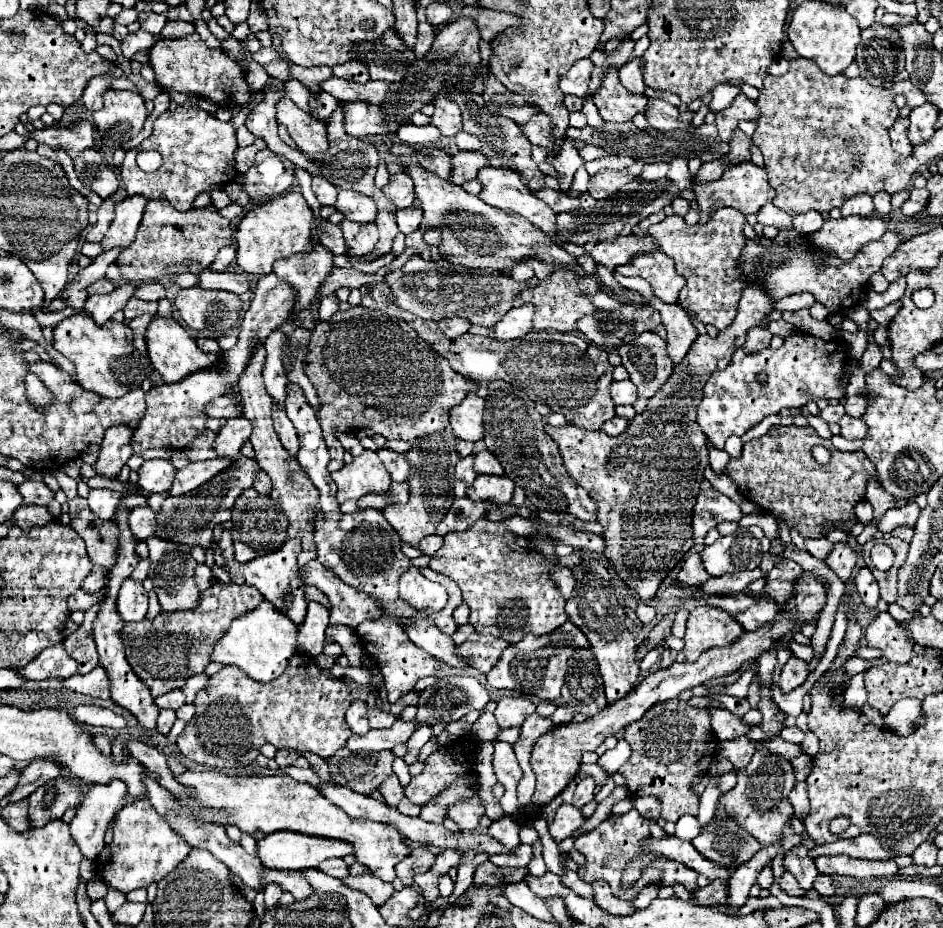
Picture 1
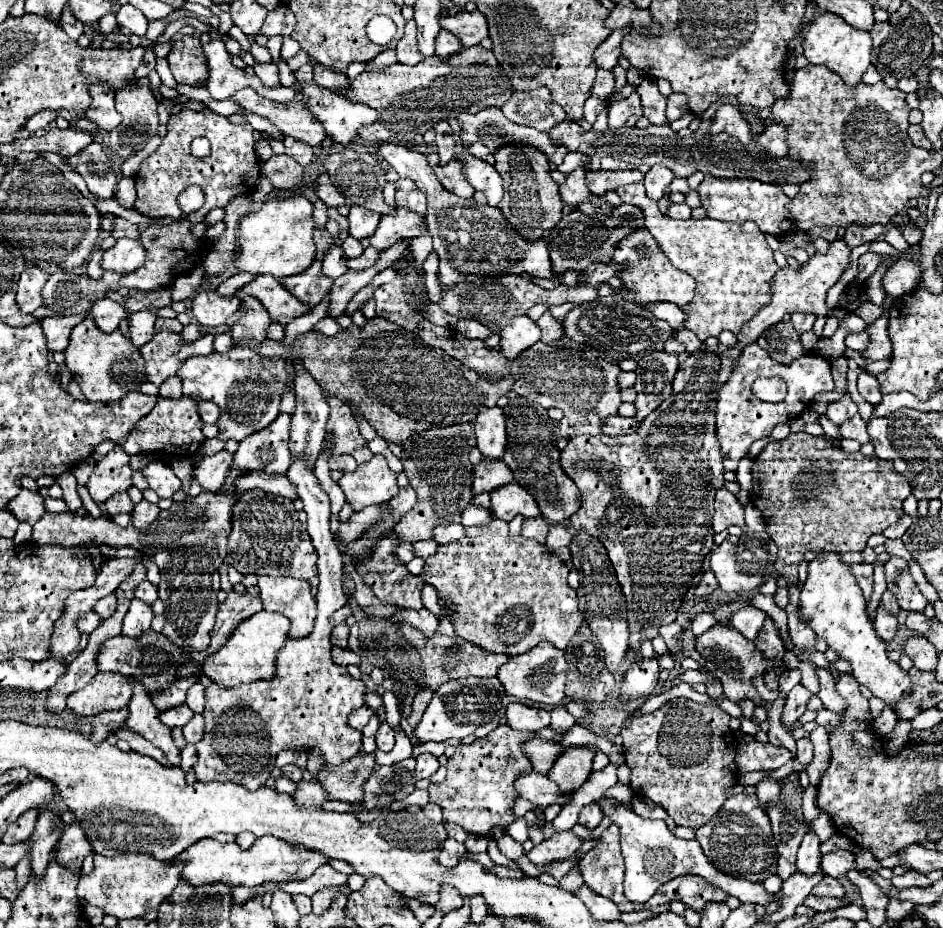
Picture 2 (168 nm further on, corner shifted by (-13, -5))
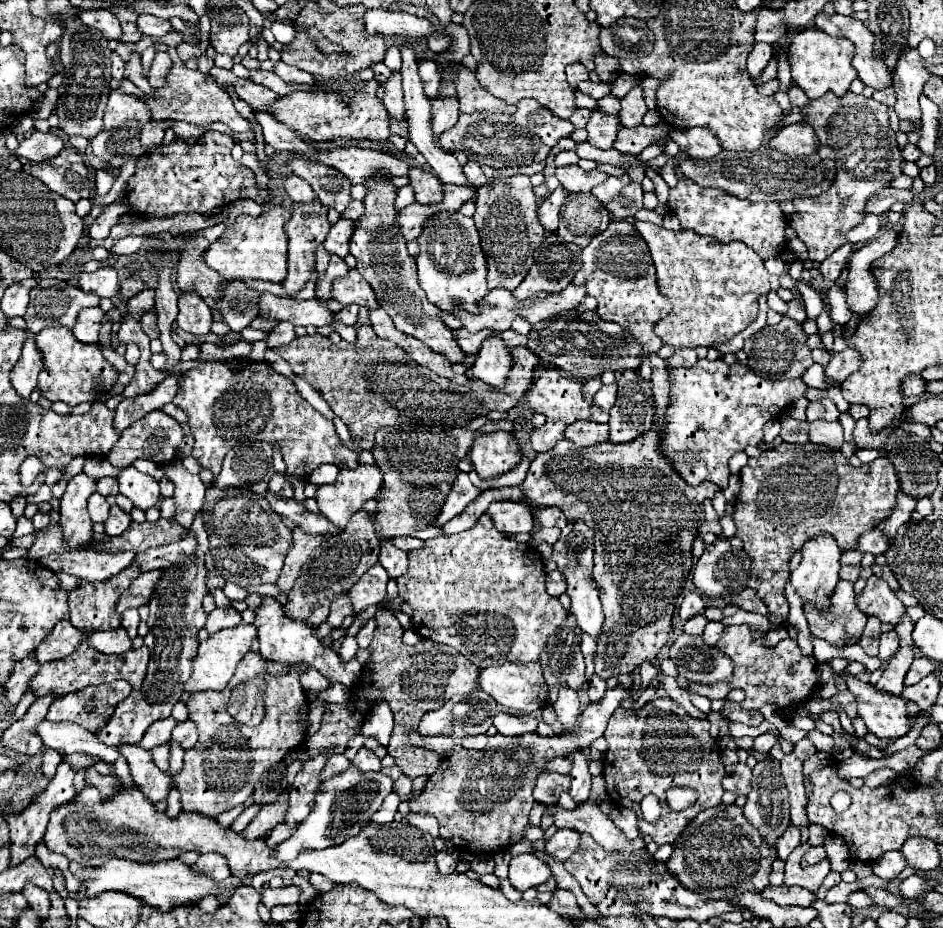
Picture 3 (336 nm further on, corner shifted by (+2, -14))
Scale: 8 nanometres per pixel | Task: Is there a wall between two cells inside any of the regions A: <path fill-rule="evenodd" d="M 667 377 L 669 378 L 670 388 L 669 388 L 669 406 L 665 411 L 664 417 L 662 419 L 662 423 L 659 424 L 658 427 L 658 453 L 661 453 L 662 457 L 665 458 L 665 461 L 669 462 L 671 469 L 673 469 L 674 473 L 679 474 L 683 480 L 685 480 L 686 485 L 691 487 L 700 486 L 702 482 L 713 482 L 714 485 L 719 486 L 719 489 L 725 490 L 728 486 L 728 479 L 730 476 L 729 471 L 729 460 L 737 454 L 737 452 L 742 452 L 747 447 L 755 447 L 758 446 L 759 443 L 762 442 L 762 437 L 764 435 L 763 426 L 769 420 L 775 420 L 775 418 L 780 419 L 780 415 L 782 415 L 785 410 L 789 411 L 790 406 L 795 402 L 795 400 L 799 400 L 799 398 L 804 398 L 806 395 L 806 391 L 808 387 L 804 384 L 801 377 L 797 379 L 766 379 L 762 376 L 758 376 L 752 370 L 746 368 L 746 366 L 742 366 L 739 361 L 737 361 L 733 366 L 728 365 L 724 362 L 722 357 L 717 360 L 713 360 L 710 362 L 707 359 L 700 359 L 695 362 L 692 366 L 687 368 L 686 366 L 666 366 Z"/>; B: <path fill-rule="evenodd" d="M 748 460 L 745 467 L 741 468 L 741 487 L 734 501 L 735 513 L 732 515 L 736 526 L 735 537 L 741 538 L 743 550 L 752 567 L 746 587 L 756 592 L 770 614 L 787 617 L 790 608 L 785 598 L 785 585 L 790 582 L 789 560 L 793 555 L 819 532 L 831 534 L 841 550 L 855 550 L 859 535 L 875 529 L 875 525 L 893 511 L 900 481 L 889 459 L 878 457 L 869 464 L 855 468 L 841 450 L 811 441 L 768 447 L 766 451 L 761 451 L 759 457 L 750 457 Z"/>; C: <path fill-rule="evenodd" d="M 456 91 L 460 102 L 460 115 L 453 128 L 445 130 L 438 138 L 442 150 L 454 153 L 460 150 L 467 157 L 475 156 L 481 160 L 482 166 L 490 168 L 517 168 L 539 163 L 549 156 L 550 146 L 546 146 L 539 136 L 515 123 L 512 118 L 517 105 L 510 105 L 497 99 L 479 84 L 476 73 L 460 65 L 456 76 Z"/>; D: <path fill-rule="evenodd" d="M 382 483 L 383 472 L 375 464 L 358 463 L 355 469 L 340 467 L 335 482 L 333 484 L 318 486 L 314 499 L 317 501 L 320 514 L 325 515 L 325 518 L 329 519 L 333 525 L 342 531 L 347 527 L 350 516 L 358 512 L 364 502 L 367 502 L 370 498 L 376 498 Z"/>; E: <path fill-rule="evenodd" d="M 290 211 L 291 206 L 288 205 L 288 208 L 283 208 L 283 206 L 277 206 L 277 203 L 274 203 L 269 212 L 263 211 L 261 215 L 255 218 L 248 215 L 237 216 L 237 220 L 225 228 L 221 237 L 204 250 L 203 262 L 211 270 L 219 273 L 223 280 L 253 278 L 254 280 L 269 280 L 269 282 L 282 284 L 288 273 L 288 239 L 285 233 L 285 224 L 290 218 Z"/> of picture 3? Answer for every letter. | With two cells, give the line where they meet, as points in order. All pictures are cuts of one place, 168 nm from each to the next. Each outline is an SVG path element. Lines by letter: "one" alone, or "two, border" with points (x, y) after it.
A: one
B: one
C: two, border (460, 113), (501, 111), (508, 112), (511, 115)
D: one
E: one

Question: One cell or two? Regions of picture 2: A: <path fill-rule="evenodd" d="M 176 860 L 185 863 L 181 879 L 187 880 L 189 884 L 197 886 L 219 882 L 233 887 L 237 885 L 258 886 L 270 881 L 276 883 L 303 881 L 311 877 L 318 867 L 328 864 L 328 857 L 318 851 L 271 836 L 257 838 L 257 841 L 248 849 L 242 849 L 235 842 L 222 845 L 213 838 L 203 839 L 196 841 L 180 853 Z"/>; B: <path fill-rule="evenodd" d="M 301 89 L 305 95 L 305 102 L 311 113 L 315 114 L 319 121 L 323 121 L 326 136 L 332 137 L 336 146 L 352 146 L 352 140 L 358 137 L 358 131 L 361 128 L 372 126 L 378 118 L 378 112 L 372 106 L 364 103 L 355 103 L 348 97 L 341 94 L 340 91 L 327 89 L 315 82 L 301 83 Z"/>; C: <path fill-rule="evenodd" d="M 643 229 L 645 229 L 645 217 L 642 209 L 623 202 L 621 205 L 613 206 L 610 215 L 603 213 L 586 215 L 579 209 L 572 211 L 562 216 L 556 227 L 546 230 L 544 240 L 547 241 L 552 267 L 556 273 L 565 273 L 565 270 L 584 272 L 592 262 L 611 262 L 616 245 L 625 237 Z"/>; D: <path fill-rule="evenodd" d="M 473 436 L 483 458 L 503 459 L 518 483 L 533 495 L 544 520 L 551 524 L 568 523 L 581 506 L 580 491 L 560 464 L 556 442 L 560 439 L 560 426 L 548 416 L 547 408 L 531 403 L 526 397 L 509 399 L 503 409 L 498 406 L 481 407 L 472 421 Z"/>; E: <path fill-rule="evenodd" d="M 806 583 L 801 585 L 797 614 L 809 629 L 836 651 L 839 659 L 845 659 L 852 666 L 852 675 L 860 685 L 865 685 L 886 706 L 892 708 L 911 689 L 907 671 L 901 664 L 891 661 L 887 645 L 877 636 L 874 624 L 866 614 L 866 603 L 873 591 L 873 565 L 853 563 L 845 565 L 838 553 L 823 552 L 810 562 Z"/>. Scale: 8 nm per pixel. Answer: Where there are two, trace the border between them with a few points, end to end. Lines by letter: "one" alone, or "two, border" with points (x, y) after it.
A: one
B: one
C: one
D: two, border (503, 409), (506, 443), (501, 458)
E: two, border (851, 566), (852, 576), (861, 590), (862, 596), (867, 601)

